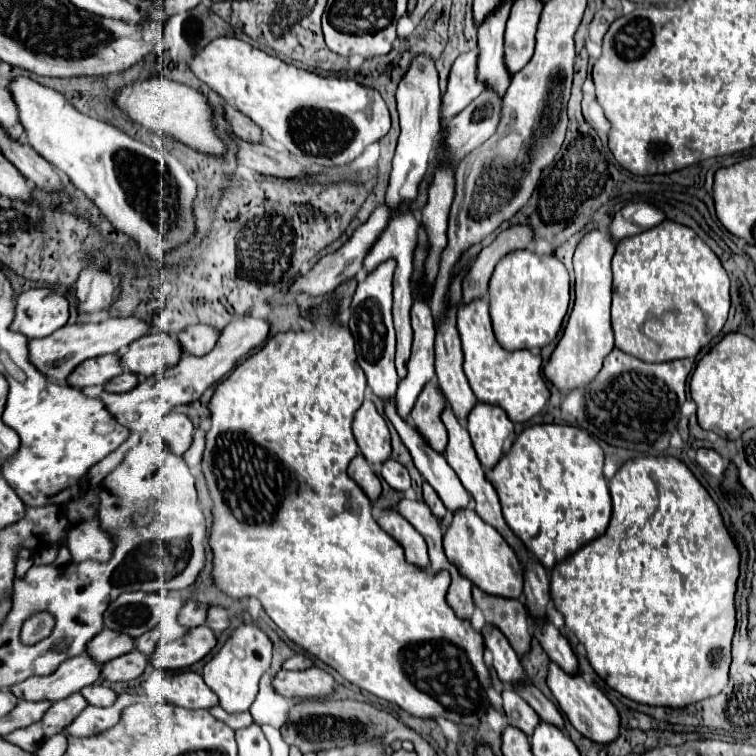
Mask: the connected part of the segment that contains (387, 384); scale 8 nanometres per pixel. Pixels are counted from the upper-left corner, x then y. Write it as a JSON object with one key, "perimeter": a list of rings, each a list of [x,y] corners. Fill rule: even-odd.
{"perimeter":[[[389,259],[357,285],[357,291],[351,303],[353,315],[349,321],[349,329],[355,337],[359,365],[363,373],[367,375],[367,385],[373,389],[373,393],[381,401],[391,401],[399,385],[399,377],[395,371],[395,329],[393,329],[393,319],[391,319],[393,271],[395,271],[395,261]]]}

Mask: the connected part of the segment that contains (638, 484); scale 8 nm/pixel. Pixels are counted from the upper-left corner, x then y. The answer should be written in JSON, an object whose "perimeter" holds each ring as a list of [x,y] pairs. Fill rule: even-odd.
{"perimeter":[[[643,455],[637,459],[629,459],[609,481],[609,489],[611,489],[611,497],[613,497],[613,517],[611,517],[607,533],[603,537],[587,543],[585,547],[581,547],[575,555],[561,561],[551,573],[551,599],[555,603],[555,609],[559,609],[563,613],[565,625],[585,645],[587,657],[589,657],[593,669],[597,671],[597,675],[603,677],[605,683],[611,689],[619,691],[621,695],[625,695],[637,703],[645,703],[645,705],[685,707],[685,705],[691,705],[691,703],[697,703],[697,701],[703,701],[707,697],[721,693],[729,681],[731,639],[733,639],[735,625],[737,625],[733,605],[735,605],[741,553],[723,523],[717,503],[711,499],[707,489],[697,481],[697,477],[689,471],[689,467],[685,463],[681,463],[673,456],[666,455]]]}

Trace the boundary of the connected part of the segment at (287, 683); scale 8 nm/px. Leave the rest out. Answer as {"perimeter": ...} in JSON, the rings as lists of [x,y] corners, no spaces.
{"perimeter":[[[317,667],[305,671],[285,671],[281,669],[273,679],[271,685],[275,693],[285,699],[309,699],[309,697],[325,697],[333,691],[335,679]]]}

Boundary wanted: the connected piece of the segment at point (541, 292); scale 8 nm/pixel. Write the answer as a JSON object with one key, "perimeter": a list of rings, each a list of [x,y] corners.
{"perimeter":[[[529,249],[507,253],[489,281],[489,305],[495,339],[507,351],[549,345],[569,307],[569,273],[553,255],[537,255]]]}

